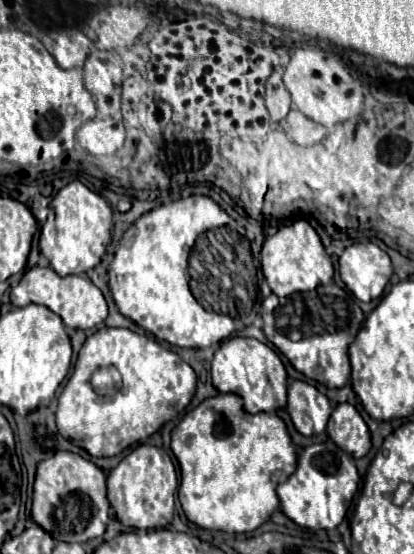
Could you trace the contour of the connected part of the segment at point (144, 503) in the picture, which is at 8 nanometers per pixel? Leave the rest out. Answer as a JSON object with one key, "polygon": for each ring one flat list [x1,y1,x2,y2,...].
{"polygon":[[153,445,135,447,107,477,107,499,115,509,115,517,135,529,167,527,175,513,177,473,167,455]]}

